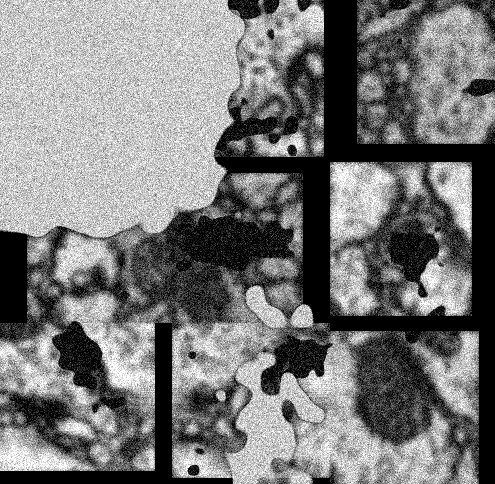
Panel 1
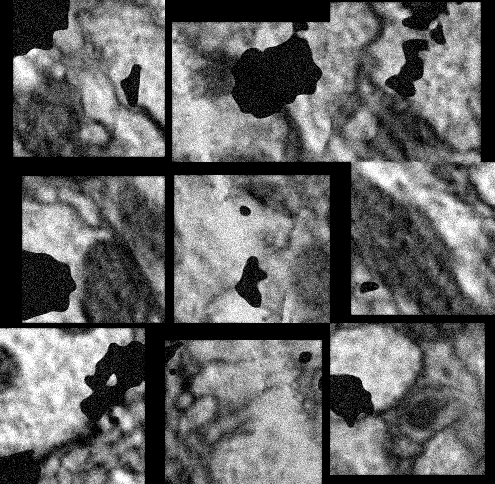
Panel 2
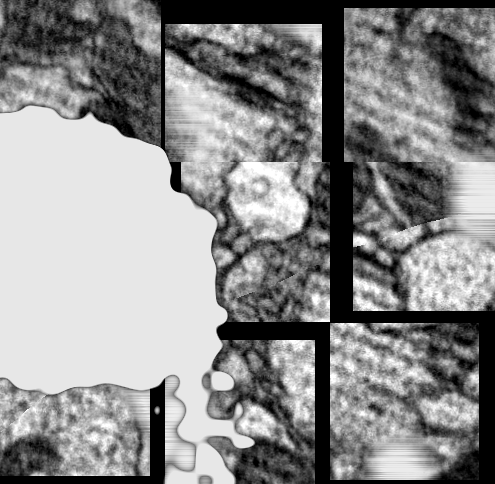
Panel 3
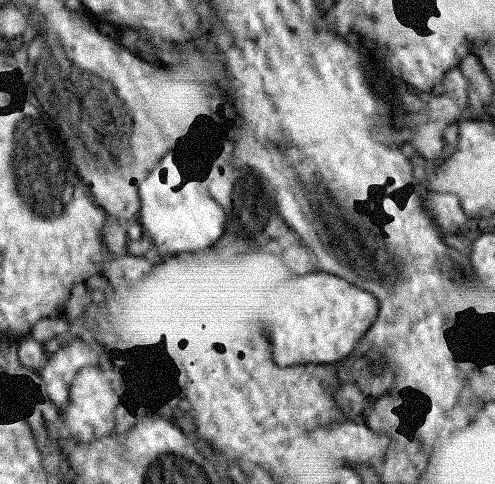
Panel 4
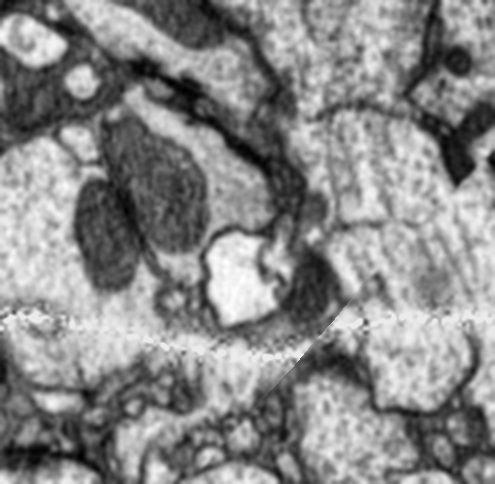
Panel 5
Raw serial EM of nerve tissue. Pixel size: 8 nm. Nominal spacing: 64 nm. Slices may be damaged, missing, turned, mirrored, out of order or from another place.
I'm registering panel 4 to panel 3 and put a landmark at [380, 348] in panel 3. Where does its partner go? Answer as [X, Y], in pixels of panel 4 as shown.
[288, 383]

